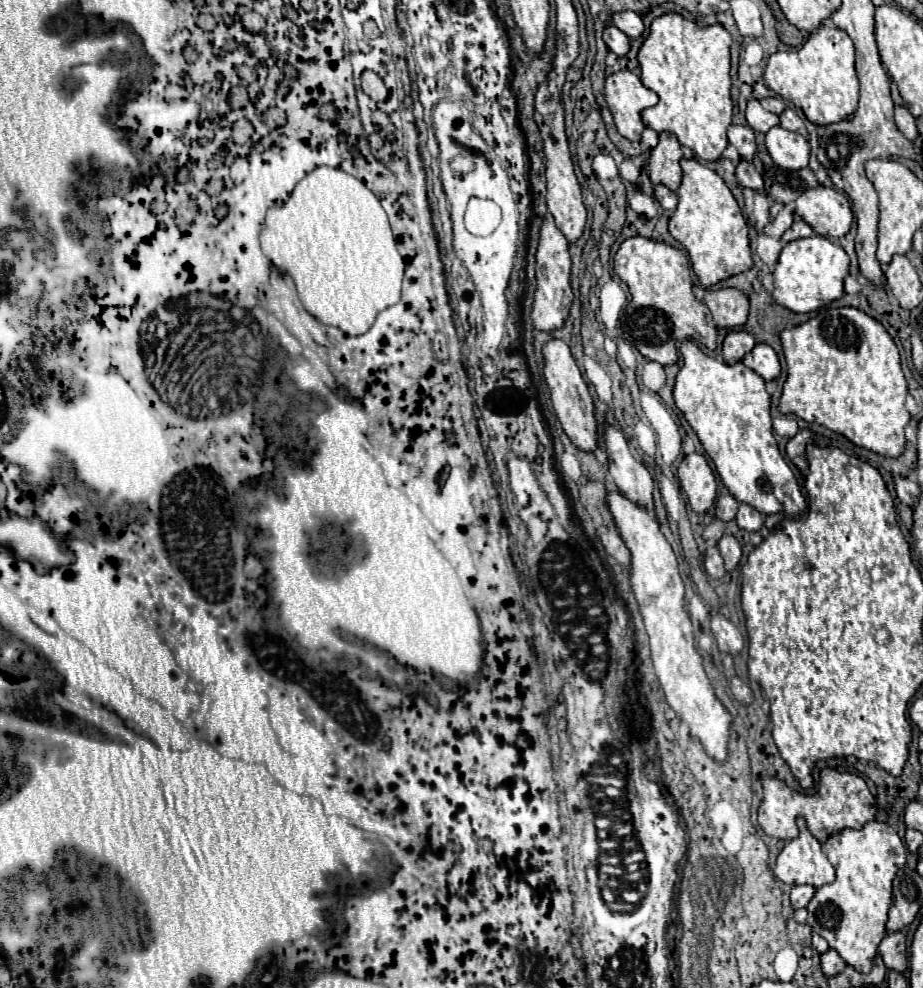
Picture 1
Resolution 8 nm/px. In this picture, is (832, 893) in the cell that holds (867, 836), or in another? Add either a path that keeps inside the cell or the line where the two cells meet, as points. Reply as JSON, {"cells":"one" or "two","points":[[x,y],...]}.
{"cells":"one","points":[[866,844],[842,879]]}

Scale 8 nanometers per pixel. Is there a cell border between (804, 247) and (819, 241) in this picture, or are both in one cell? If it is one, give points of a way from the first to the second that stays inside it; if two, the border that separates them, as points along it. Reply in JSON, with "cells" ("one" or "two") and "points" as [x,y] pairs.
{"cells":"one","points":[[805,244]]}

